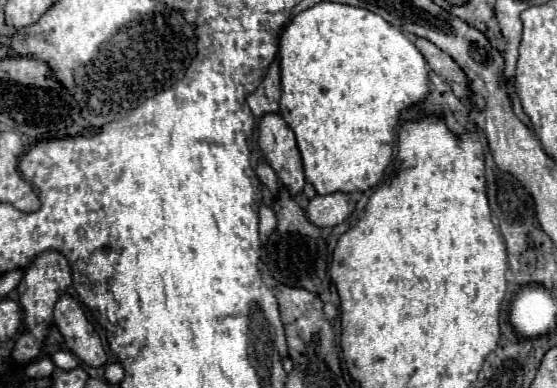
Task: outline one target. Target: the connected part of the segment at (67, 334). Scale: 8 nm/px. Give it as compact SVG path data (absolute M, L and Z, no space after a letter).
M62 294L54 306L54 324L63 336L64 346L74 352L88 366L104 366L108 356L102 348L100 336L86 320L80 302Z

